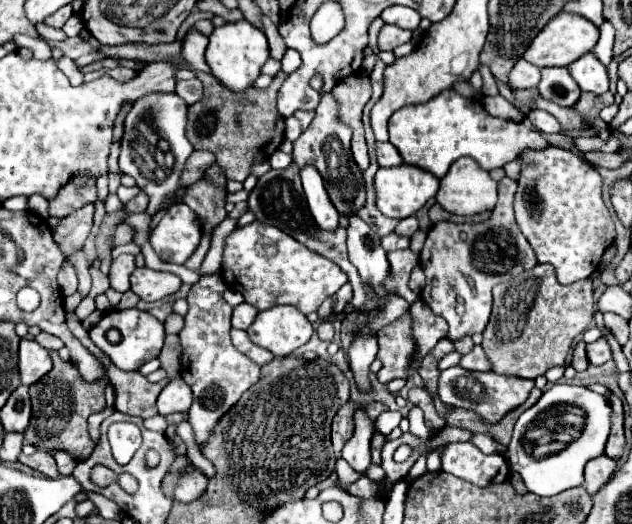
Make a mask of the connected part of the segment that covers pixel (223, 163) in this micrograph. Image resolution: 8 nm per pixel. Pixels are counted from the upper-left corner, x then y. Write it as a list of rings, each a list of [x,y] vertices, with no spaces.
[[[194,70],[194,74],[204,84],[204,96],[188,108],[186,138],[194,150],[208,150],[216,156],[226,180],[244,182],[252,170],[254,160],[270,158],[284,140],[284,118],[276,110],[276,94],[288,74],[278,72],[266,90],[248,88],[242,92],[232,92],[212,74],[204,74],[200,70]]]

